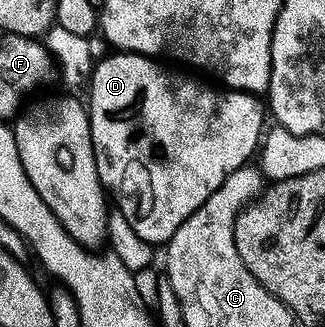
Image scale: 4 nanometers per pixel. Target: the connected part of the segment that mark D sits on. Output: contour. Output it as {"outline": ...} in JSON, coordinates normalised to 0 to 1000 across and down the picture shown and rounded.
{"outline":[[[363,153],[338,162],[317,187],[295,193],[280,214],[274,272],[280,269],[280,306],[274,303],[274,352],[280,358],[280,419],[286,422],[286,459],[292,462],[292,492],[298,495],[298,532],[311,544],[320,578],[335,590],[351,633],[409,691],[409,706],[422,728],[434,728],[468,752],[511,749],[514,737],[532,728],[532,716],[548,703],[600,645],[622,630],[717,532],[732,514],[751,511],[772,474],[788,474],[803,440],[809,404],[809,343],[815,355],[815,318],[794,291],[766,281],[726,281],[717,269],[665,263],[658,254],[622,257],[612,245],[597,245],[588,232],[548,232],[538,220],[523,220],[514,208],[498,208],[486,180],[434,171],[422,159],[372,159]]]}

